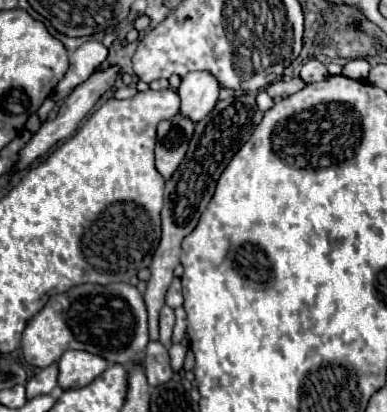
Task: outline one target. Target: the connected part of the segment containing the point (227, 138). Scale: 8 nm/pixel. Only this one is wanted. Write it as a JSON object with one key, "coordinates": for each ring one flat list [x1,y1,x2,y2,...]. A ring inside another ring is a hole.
{"coordinates":[[239,95,223,99,215,105,215,109,209,113,205,127,197,127,195,133,195,145,189,143,185,161,179,165,179,169,173,173,173,177,165,183,165,207,161,211,163,219,163,235,159,249,153,255,151,263,151,279,147,281,145,291,145,305,149,309,149,339,159,339,159,311,165,305,165,293,173,281,173,271,179,263,181,255,181,241,197,227,201,213,207,209,217,179,231,161,231,157,241,149,245,141,249,141,249,135,255,131,255,127,261,123,263,113,257,109,255,95]]}

